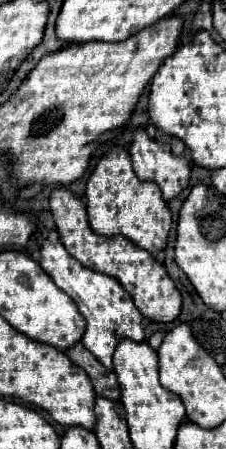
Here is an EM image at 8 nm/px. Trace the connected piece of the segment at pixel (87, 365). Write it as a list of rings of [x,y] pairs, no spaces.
[[[75,343],[65,353],[69,355],[69,359],[73,359],[73,363],[77,363],[89,375],[97,395],[119,401],[119,383],[117,383],[115,373],[109,371],[107,367],[101,367],[101,363],[97,363],[97,359],[93,359],[93,355],[89,355],[89,351],[83,347],[83,343]]]

